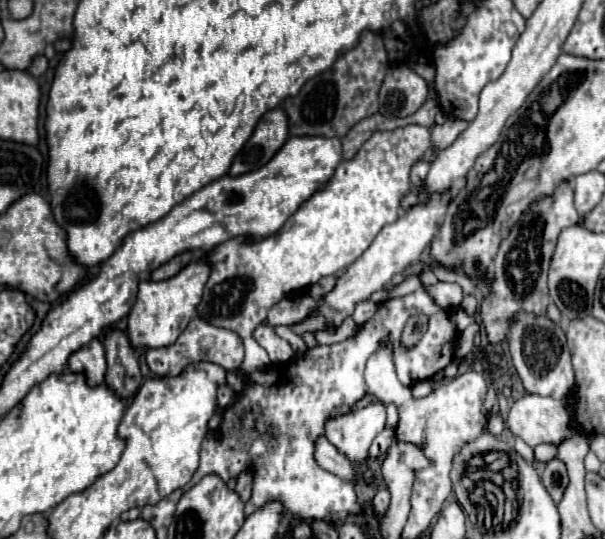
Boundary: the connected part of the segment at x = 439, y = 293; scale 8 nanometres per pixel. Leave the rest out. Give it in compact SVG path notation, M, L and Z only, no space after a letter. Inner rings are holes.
M438 283L438 285L432 285L432 287L426 287L428 293L436 299L436 303L444 309L450 309L450 307L456 307L460 305L464 293L462 293L462 287L458 283Z

